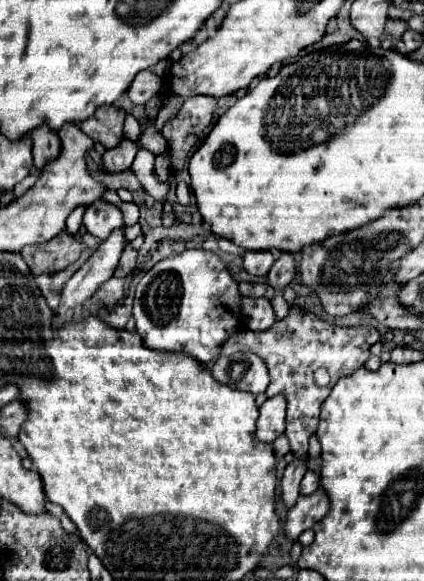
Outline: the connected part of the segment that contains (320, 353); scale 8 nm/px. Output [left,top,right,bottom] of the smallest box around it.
[222,305,370,460]

